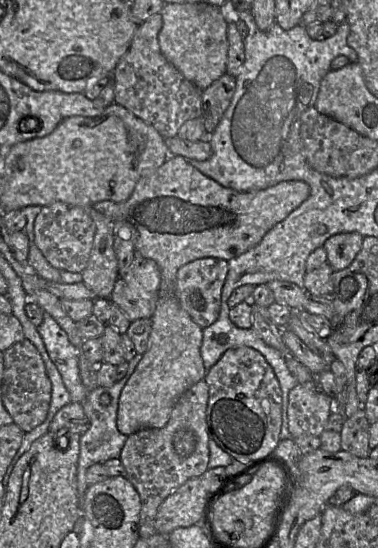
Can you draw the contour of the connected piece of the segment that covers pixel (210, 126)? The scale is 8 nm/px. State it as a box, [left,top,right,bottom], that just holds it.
[202,73,235,136]

